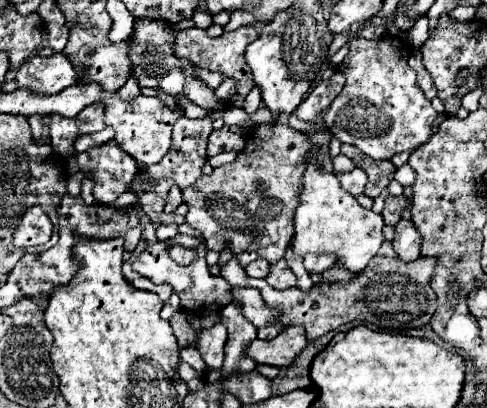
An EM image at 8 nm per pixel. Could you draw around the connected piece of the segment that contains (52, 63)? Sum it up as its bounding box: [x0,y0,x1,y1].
[16,54,76,94]

